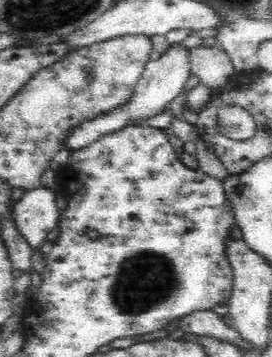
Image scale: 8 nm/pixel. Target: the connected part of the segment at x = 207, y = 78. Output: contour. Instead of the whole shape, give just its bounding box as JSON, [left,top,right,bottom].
[190,45,236,90]

